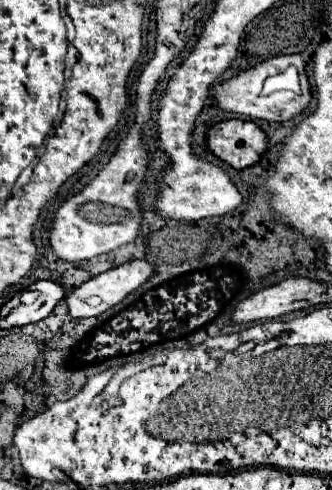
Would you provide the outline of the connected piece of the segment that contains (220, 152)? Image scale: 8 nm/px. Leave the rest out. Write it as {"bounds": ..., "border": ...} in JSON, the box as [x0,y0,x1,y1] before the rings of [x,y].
{"bounds":[207,120,269,170],"border":[[[225,120],[207,132],[207,146],[217,158],[243,170],[265,158],[269,140],[251,120]]]}

